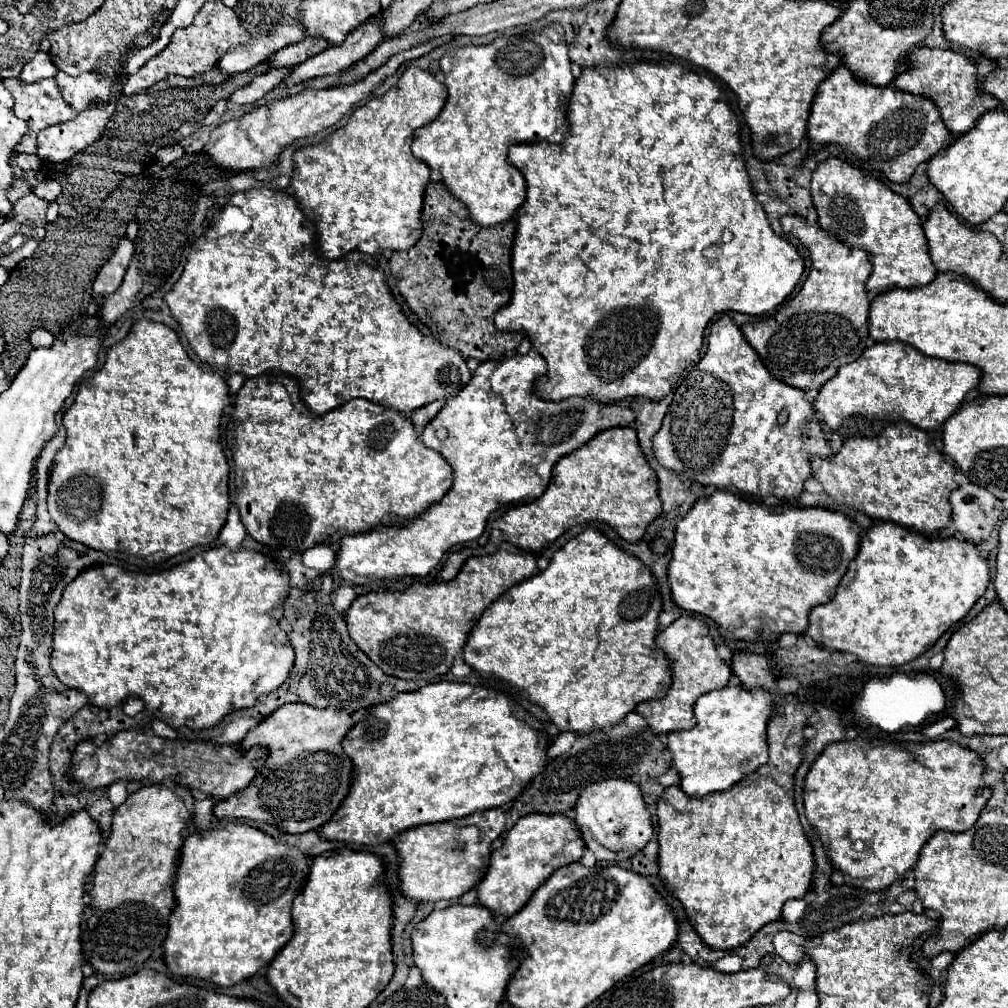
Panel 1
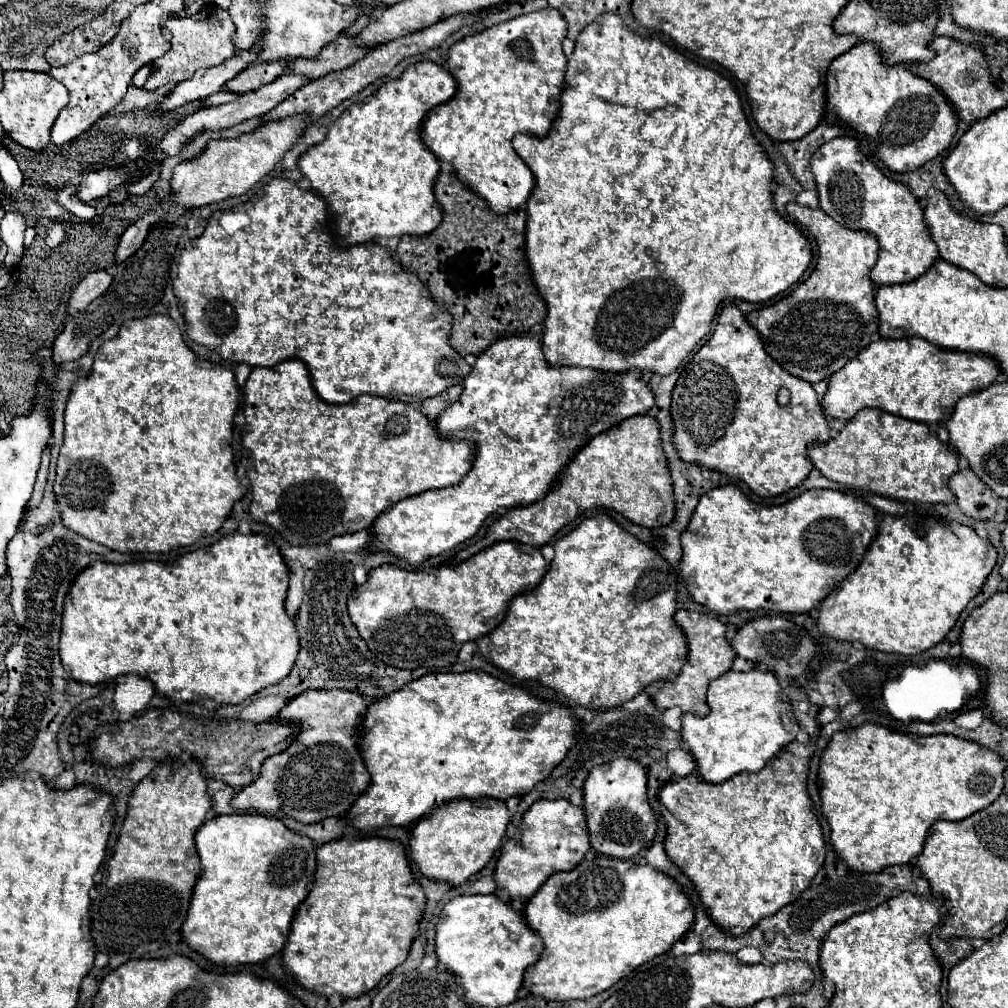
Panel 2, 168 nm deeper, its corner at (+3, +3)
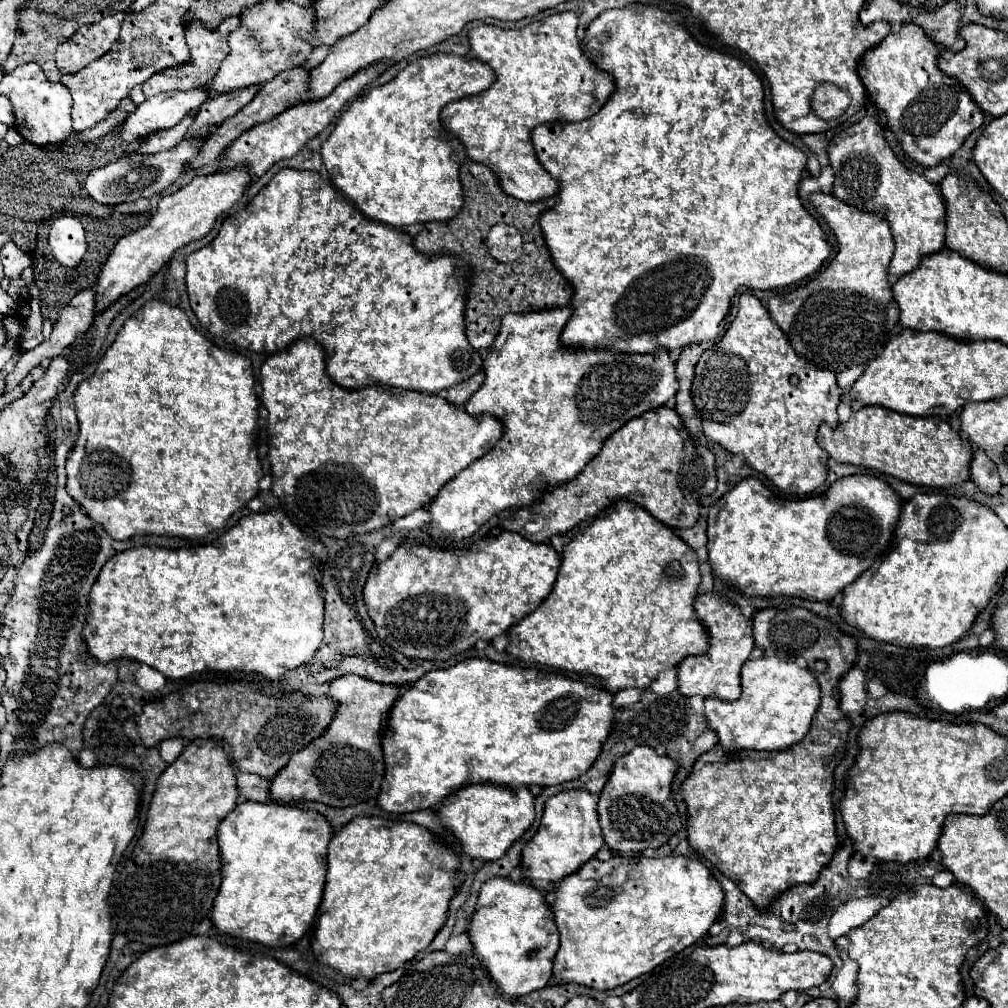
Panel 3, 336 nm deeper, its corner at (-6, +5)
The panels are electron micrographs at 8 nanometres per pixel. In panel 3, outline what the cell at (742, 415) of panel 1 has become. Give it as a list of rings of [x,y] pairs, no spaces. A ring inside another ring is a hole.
[[[749,291],[741,295],[739,313],[723,339],[701,355],[695,367],[693,401],[701,413],[707,441],[725,447],[733,455],[743,453],[747,465],[767,475],[785,495],[807,495],[825,483],[829,455],[817,445],[817,429],[823,421],[839,423],[837,405],[841,401],[841,389],[837,375],[813,367],[813,363],[805,363],[805,359],[793,351],[781,327],[771,319],[767,305]],[[791,375],[799,379],[797,385],[791,385]]]

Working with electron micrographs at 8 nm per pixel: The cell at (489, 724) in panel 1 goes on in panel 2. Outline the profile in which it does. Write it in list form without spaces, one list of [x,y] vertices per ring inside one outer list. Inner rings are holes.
[[[428,673],[396,693],[370,703],[360,733],[360,751],[370,773],[370,785],[350,807],[346,823],[360,831],[408,827],[438,809],[438,805],[454,799],[494,797],[506,801],[508,797],[522,797],[566,757],[574,745],[576,723],[578,719],[574,719],[568,707],[556,701],[540,701],[490,673]]]

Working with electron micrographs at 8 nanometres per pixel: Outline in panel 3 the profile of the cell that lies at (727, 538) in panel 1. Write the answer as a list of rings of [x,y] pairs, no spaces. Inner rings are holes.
[[[875,475],[841,477],[823,495],[797,501],[781,499],[757,477],[747,477],[709,509],[709,561],[717,577],[739,587],[749,597],[789,595],[809,601],[831,601],[887,549],[899,521],[901,505],[903,501],[895,489]]]

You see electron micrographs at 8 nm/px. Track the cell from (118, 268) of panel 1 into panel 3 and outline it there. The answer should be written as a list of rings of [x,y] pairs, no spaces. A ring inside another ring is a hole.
[[[83,289],[81,293],[77,293],[77,295],[69,301],[69,305],[67,305],[67,307],[63,307],[63,309],[61,309],[59,319],[57,319],[57,323],[53,325],[51,337],[49,337],[47,341],[43,341],[39,347],[35,347],[33,351],[27,351],[27,353],[23,353],[23,355],[21,355],[19,363],[15,365],[15,369],[5,377],[5,391],[15,389],[15,387],[17,387],[17,385],[19,385],[19,383],[29,375],[29,371],[31,371],[33,367],[37,367],[43,359],[53,359],[53,357],[61,355],[61,351],[63,351],[65,347],[69,347],[69,345],[75,341],[75,337],[77,337],[79,333],[85,333],[85,331],[91,327],[93,313],[95,313],[95,293],[93,293],[93,289]]]

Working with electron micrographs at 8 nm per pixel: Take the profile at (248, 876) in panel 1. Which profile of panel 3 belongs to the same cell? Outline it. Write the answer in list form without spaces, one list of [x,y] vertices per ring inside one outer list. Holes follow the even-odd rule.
[[[239,803],[219,827],[219,849],[223,861],[223,881],[213,903],[213,925],[231,937],[261,943],[265,947],[289,947],[299,941],[315,923],[327,873],[327,845],[333,837],[329,821],[309,809],[285,803]]]

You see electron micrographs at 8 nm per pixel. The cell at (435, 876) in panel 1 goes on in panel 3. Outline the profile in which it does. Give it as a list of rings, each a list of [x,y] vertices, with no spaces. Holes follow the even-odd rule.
[[[477,783],[467,785],[447,799],[443,799],[441,807],[437,809],[443,825],[455,833],[461,841],[463,851],[471,859],[495,861],[505,855],[505,851],[531,827],[535,821],[533,809],[535,797],[527,787],[501,787],[495,783]]]

